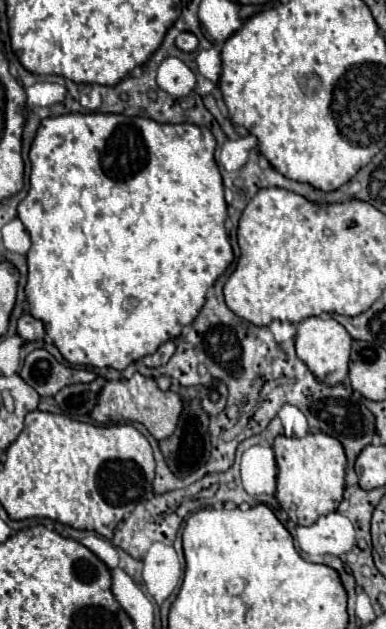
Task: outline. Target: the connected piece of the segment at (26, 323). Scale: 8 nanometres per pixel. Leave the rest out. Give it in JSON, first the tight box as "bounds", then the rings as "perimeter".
{"bounds":[18,314,44,342],"perimeter":[[[22,314],[18,320],[18,336],[28,342],[42,340],[44,338],[44,324],[30,314]]]}

